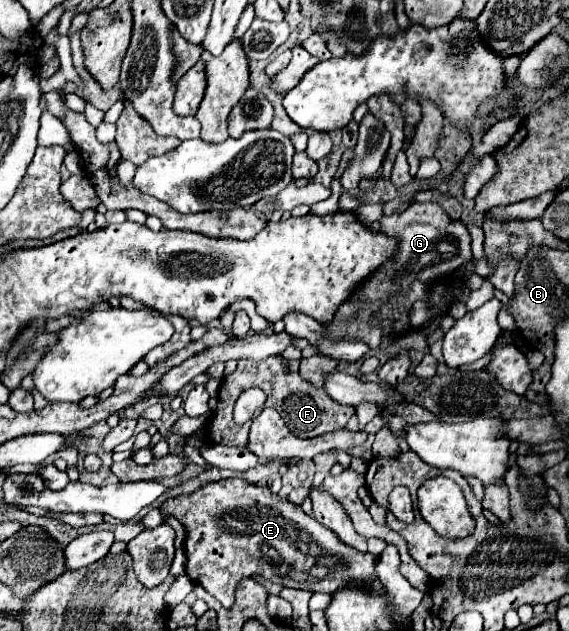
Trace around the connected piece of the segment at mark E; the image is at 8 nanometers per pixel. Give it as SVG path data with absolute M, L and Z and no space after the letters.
M238 477L224 479L218 483L210 483L192 495L182 495L178 499L164 501L160 513L162 519L166 519L168 515L176 517L186 531L186 539L184 539L186 575L194 583L202 585L210 595L214 595L226 609L232 607L236 583L242 577L256 577L256 575L272 583L280 583L282 587L294 587L312 593L320 591L332 595L344 589L346 585L364 587L378 595L384 593L384 587L374 571L376 567L374 555L358 553L356 549L342 545L342 541L338 541L338 537L330 533L330 529L322 527L314 517L306 515L302 507L292 505L288 499L282 499L280 495L274 495L268 487L250 485L248 481Z

